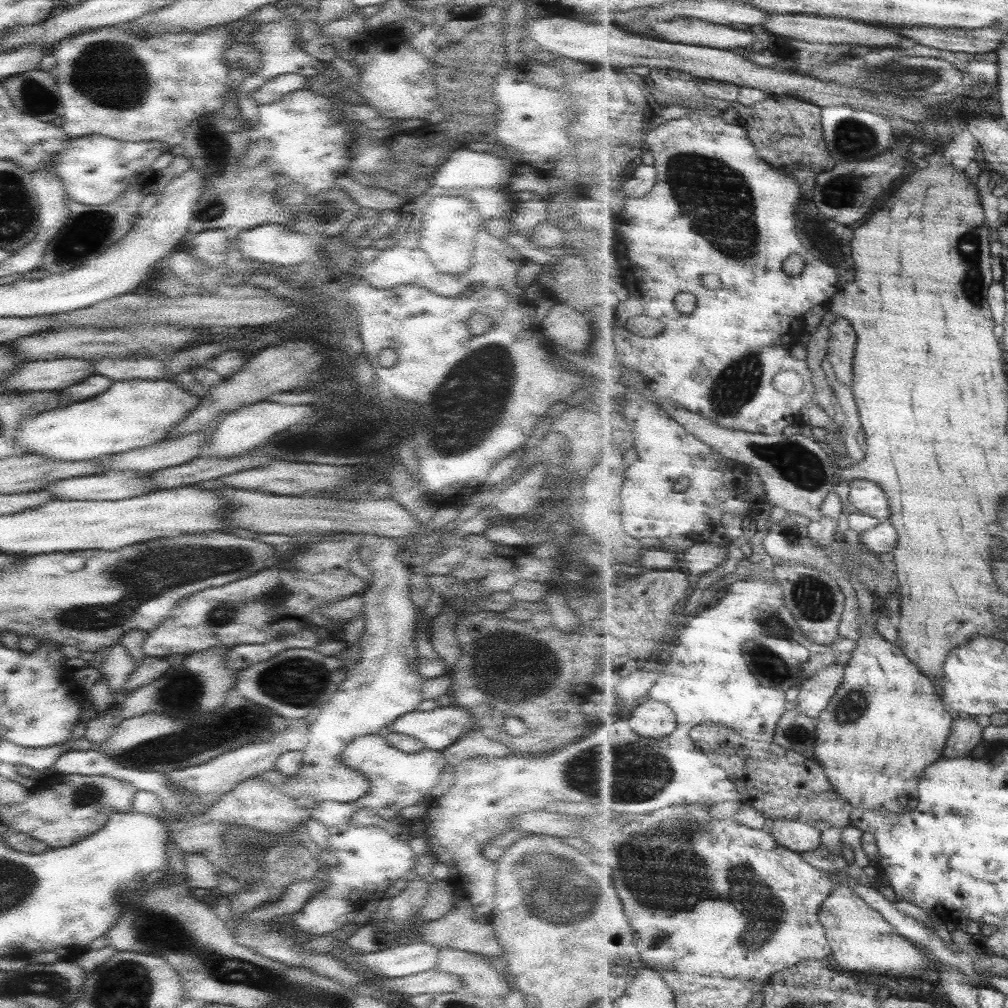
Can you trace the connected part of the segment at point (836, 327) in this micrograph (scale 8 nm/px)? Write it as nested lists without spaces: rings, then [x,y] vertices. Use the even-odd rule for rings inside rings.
[[[836,314],[835,316],[835,321],[829,326],[832,336],[827,357],[833,364],[838,378],[852,385],[855,382],[855,358],[859,334],[850,319]]]

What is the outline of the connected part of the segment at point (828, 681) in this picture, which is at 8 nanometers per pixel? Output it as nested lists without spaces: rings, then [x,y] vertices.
[[[846,664],[828,665],[819,669],[813,677],[806,679],[799,688],[800,694],[795,702],[796,708],[818,720],[844,685],[846,667]]]

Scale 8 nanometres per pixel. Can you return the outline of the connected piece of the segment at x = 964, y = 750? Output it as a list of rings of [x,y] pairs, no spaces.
[[[956,716],[954,731],[947,742],[946,758],[970,757],[984,740],[986,721],[969,716]]]

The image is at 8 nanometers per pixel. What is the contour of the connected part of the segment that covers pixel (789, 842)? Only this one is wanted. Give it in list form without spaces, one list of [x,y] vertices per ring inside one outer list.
[[[776,820],[770,832],[780,844],[794,852],[810,852],[823,845],[823,831],[798,820]]]

